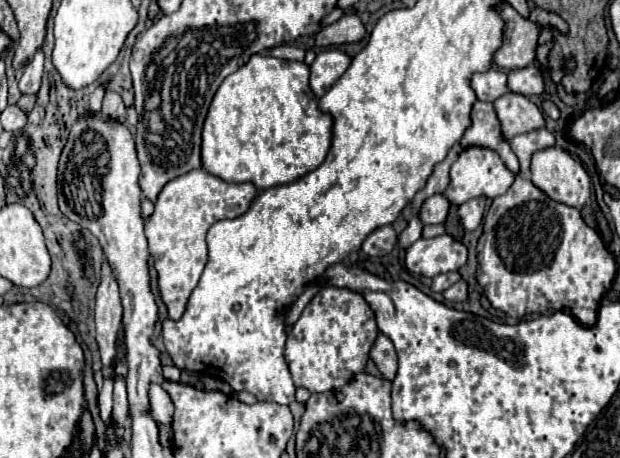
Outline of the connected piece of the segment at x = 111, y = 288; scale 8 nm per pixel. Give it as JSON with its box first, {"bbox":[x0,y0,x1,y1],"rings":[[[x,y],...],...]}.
{"bbox":[95,261,123,377],"rings":[[[103,261],[101,265],[101,283],[97,287],[97,307],[95,307],[95,327],[97,327],[97,343],[103,361],[103,377],[113,375],[113,359],[115,359],[115,337],[121,325],[123,305],[119,297],[119,285],[113,279],[111,265]]]}

